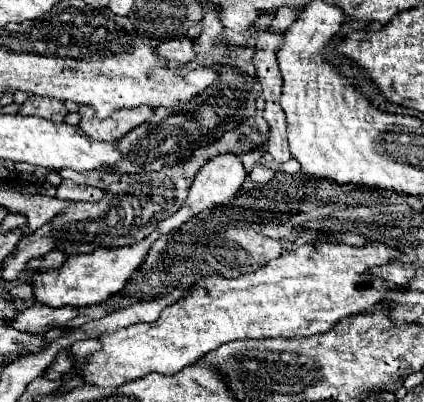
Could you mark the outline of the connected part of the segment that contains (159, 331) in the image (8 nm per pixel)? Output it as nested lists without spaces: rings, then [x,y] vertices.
[[[317,240],[315,244],[301,244],[285,252],[283,258],[247,276],[201,278],[183,300],[163,308],[159,320],[99,336],[103,348],[91,354],[87,366],[79,372],[87,376],[89,384],[121,386],[151,372],[175,374],[231,340],[293,338],[329,332],[341,318],[375,310],[381,304],[389,292],[389,282],[373,276],[371,268],[387,264],[401,254],[397,248],[377,240],[361,248]]]

